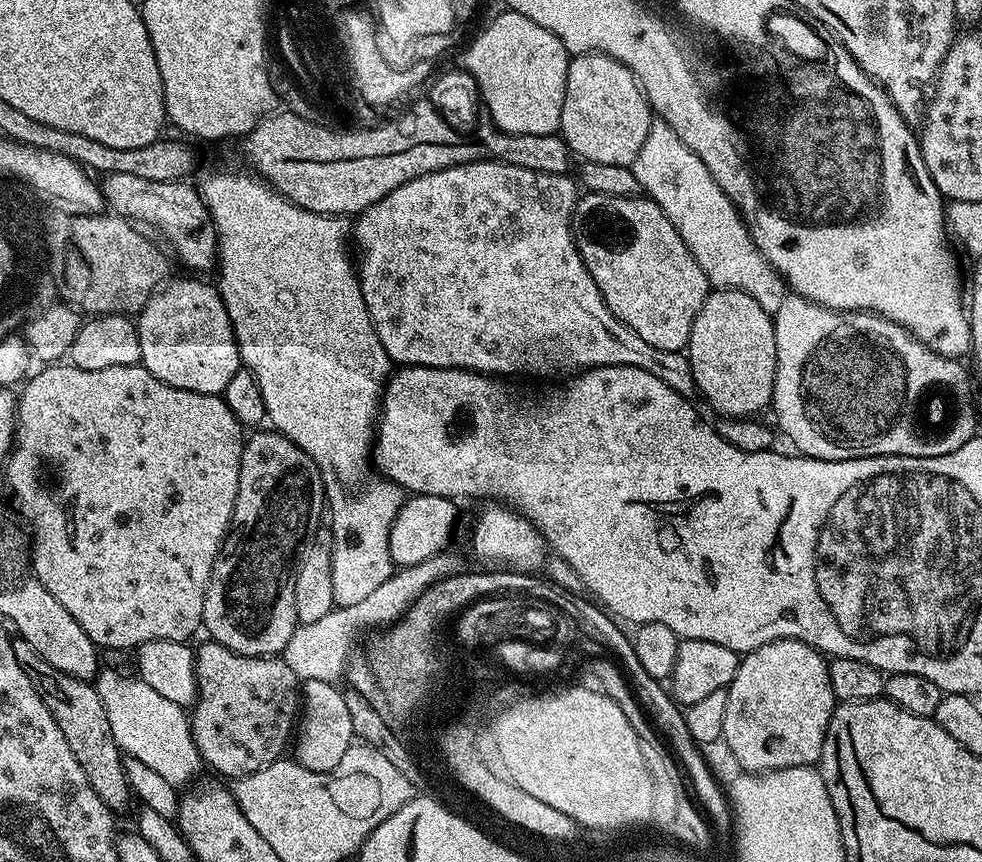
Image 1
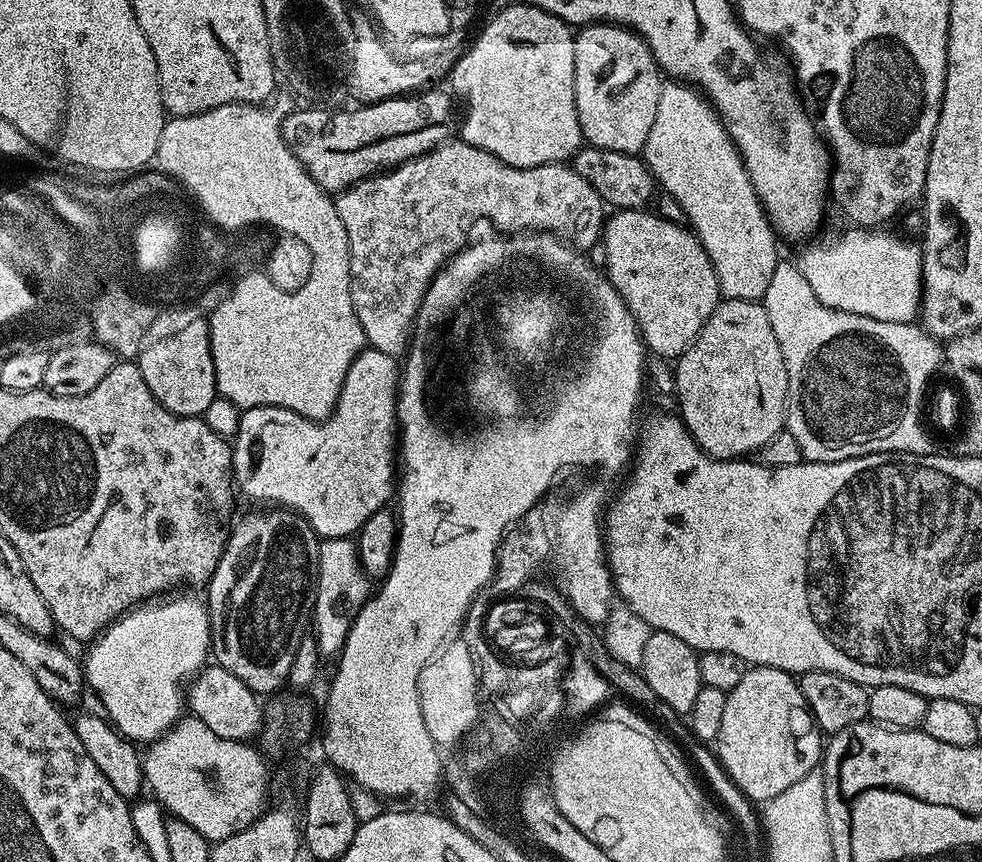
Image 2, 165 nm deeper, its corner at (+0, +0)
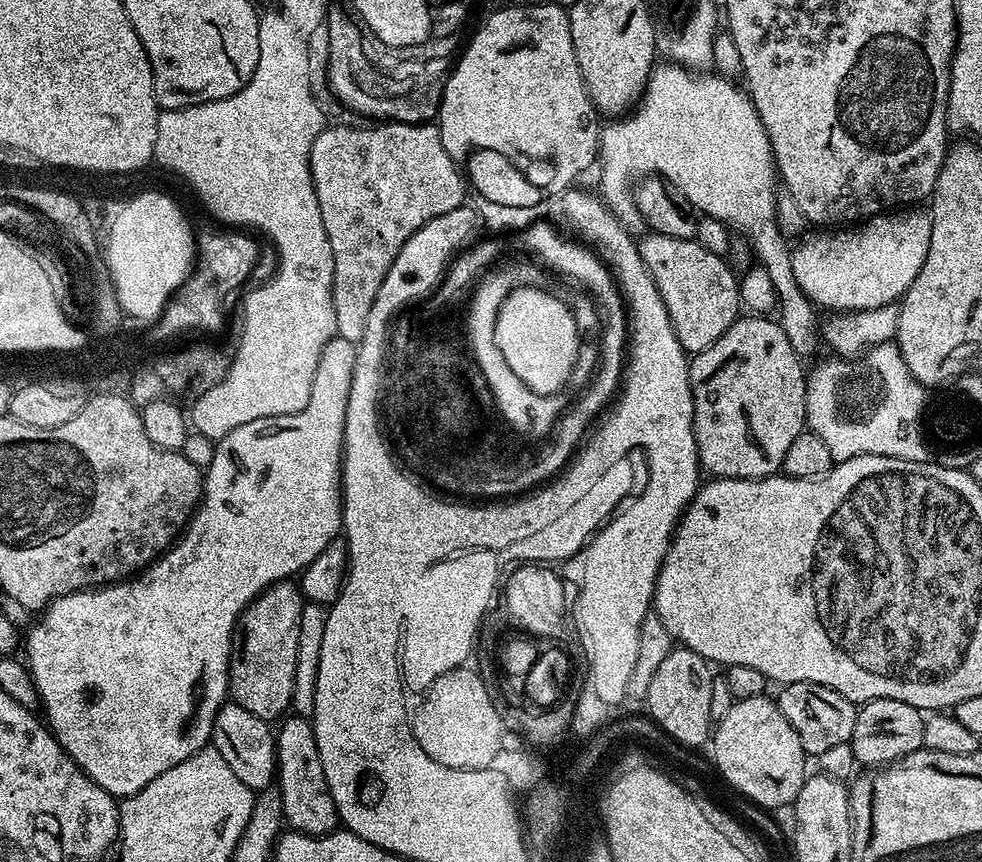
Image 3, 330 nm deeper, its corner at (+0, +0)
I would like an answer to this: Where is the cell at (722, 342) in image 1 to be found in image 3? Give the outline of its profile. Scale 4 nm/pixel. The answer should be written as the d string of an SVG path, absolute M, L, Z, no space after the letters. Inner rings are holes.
M760 314L741 315L706 350L695 353L688 365L690 390L694 402L692 433L701 469L709 477L721 480L764 480L783 469L786 450L800 432L805 431L804 407L808 377L801 357L796 355L790 338L775 319Z

